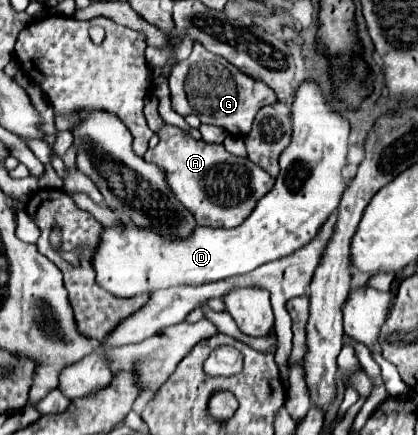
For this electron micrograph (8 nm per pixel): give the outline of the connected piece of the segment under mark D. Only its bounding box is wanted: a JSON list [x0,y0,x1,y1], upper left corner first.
[92,82,350,298]

